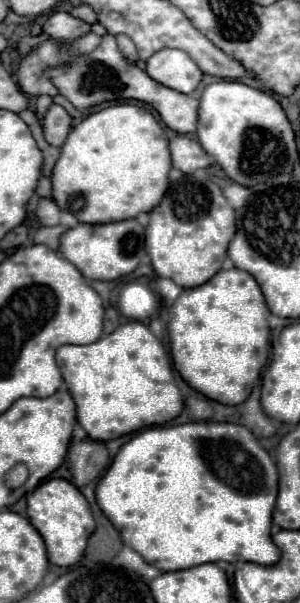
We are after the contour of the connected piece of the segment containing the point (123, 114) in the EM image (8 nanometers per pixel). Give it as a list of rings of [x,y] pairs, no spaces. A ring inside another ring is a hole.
[[[114,105],[76,125],[52,171],[52,199],[80,223],[102,225],[150,213],[168,189],[168,139],[154,115],[138,105]]]

